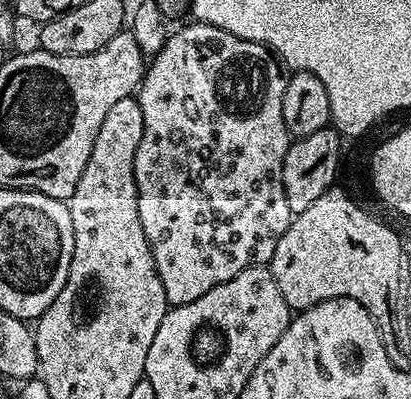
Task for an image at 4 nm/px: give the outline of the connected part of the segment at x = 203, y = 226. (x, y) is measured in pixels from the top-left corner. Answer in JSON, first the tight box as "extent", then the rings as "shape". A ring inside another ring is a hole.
{"extent":[135,21,293,307],"shape":[[[189,21],[186,27],[173,31],[161,51],[152,56],[146,66],[145,76],[141,78],[141,86],[135,95],[143,109],[143,141],[139,141],[139,149],[135,149],[135,185],[139,197],[139,221],[143,221],[143,233],[147,233],[157,276],[159,281],[163,281],[163,293],[167,293],[170,307],[199,301],[203,293],[215,289],[215,285],[223,285],[223,281],[231,281],[231,277],[243,273],[243,269],[268,264],[275,253],[275,245],[279,245],[279,237],[287,233],[293,214],[291,209],[287,209],[287,193],[283,189],[283,157],[287,157],[291,142],[289,130],[283,121],[286,78],[282,64],[264,43],[235,37],[235,33],[227,33],[227,29],[200,21]]]}

